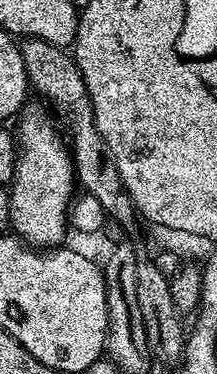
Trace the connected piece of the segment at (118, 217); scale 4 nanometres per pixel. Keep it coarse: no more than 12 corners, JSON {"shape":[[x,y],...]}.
{"shape":[[38,38],[19,47],[55,108],[80,187],[138,243],[139,215],[94,122],[77,62]]}

